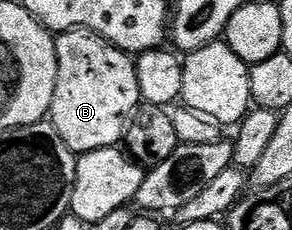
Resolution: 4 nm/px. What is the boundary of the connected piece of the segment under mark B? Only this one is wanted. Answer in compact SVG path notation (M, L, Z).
M85 30L61 33L54 45L58 69L48 120L56 134L75 154L121 145L142 100L135 61L104 37Z

